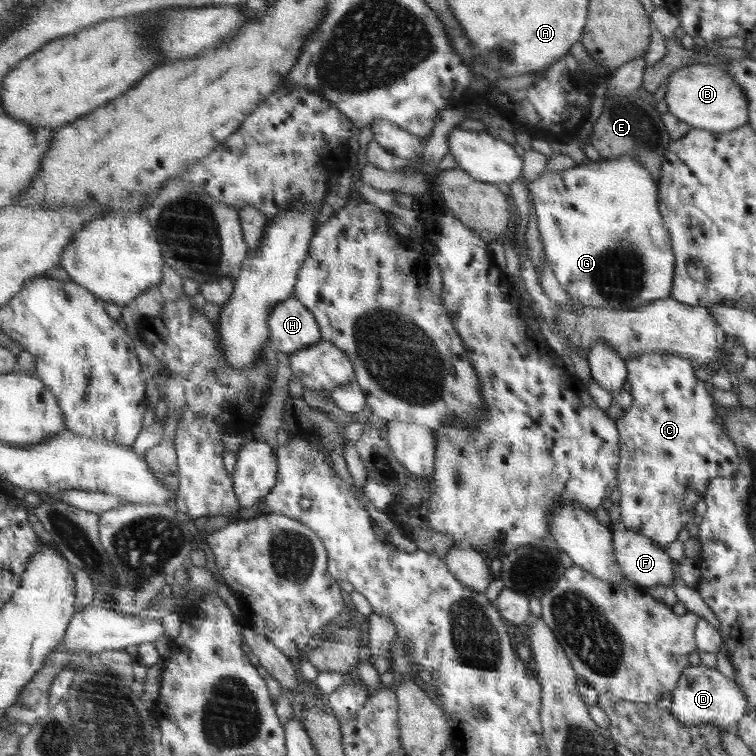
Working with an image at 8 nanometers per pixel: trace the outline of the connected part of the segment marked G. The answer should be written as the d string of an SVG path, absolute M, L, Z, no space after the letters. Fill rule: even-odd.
M622 155L619 159L604 159L601 162L586 162L577 164L569 170L545 170L544 174L532 182L528 182L528 191L534 203L534 210L538 220L538 231L544 247L547 262L551 265L554 276L561 286L566 290L573 302L578 302L582 306L593 308L606 308L616 311L632 311L638 308L655 303L656 300L668 299L671 297L671 290L674 286L675 278L675 253L674 246L671 245L671 236L666 232L659 209L659 186L656 186L655 178L648 172L639 160L632 160L628 155Z

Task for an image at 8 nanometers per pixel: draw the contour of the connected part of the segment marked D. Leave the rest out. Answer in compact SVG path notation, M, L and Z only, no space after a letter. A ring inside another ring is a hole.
M688 665L680 676L678 687L672 691L672 706L669 708L670 713L676 717L676 721L684 725L697 726L711 723L729 730L735 727L744 716L748 716L751 702L747 700L741 686L720 674L718 670L705 665Z

